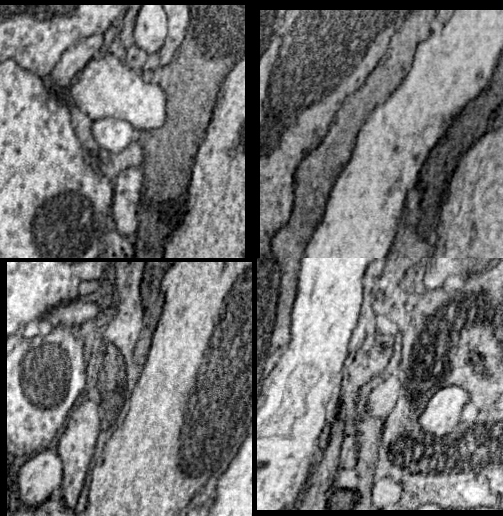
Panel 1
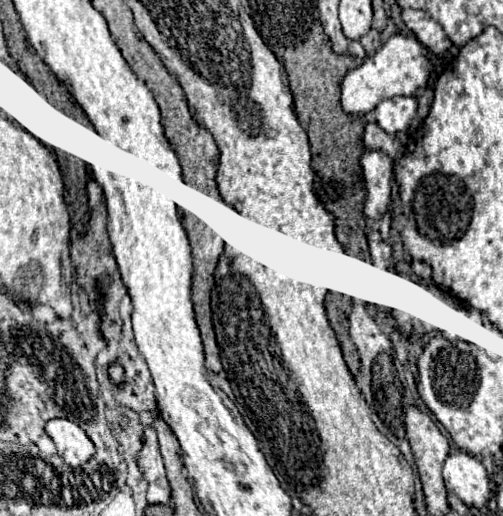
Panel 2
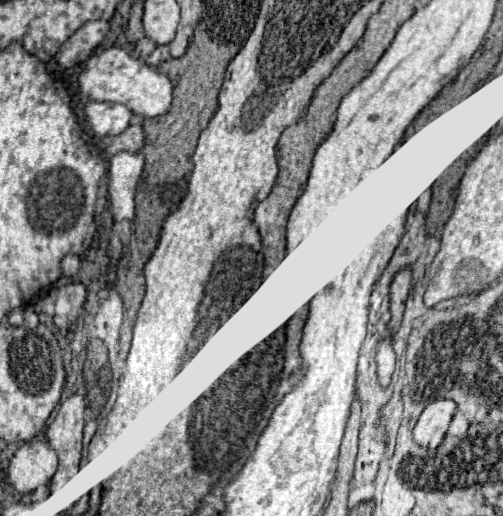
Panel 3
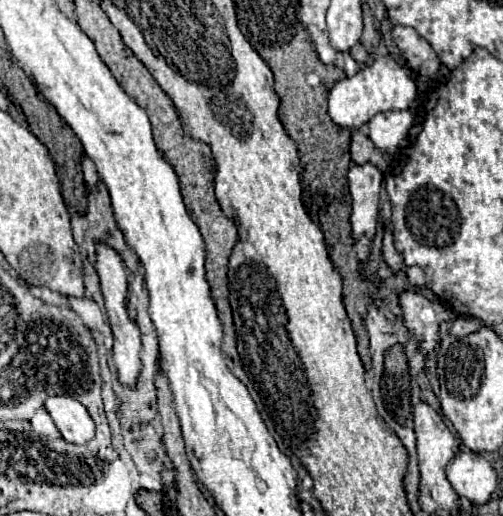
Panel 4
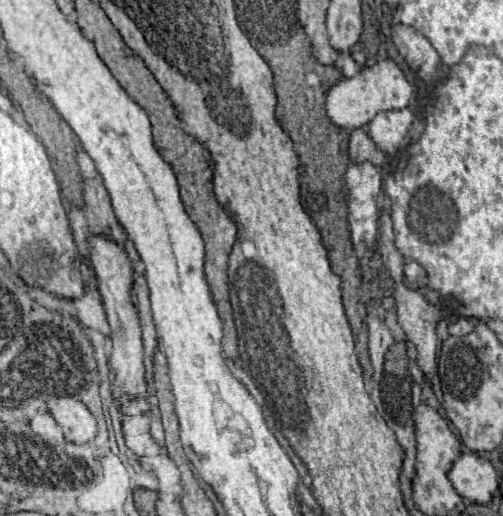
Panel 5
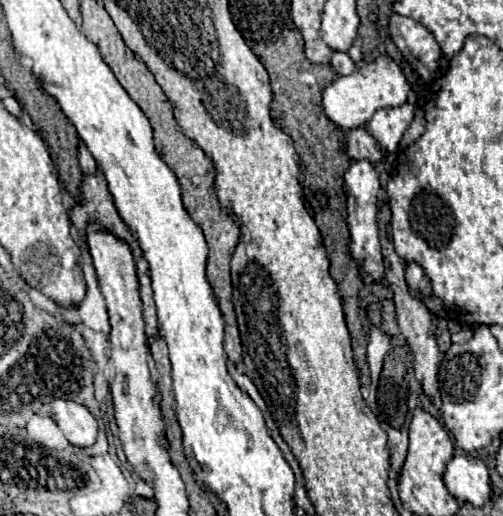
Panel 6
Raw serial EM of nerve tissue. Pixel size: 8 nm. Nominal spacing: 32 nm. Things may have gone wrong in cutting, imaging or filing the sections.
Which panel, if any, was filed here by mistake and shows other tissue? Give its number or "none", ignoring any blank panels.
none

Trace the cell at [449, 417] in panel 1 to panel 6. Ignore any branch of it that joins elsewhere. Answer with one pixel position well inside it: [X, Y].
[79, 426]

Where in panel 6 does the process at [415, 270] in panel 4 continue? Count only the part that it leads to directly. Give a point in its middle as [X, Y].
[416, 279]

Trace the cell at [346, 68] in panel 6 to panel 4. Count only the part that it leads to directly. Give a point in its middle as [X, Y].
[344, 60]

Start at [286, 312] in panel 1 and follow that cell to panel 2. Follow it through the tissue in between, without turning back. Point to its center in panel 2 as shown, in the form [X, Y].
[195, 150]

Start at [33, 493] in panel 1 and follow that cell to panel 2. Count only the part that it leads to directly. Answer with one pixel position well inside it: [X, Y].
[465, 476]

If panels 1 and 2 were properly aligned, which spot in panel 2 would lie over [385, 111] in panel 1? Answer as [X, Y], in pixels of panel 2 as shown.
[135, 85]

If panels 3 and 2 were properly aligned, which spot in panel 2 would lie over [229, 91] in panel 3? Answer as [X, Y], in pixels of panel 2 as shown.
[279, 92]

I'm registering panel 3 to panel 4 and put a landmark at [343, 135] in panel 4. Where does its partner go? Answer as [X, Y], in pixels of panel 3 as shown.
[154, 126]

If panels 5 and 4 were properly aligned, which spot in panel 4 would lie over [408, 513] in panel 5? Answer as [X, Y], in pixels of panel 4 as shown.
[408, 513]

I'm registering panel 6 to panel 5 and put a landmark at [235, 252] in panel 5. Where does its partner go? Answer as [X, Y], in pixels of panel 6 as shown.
[238, 253]

